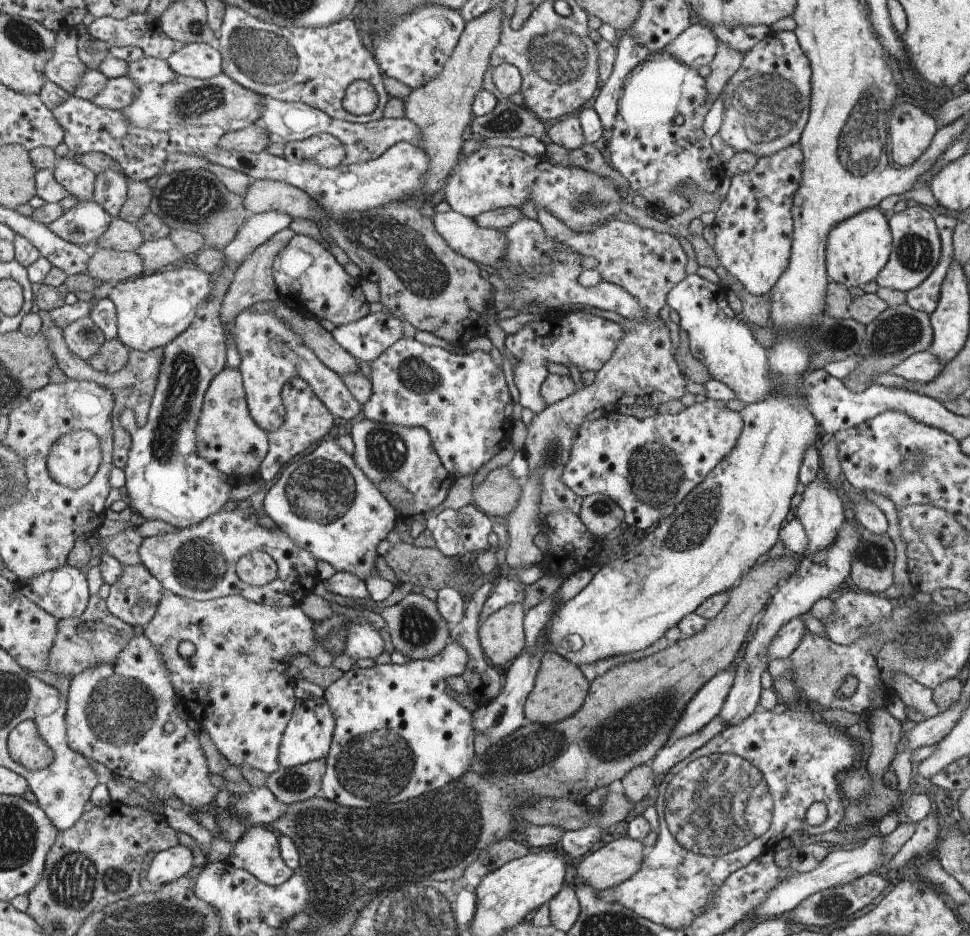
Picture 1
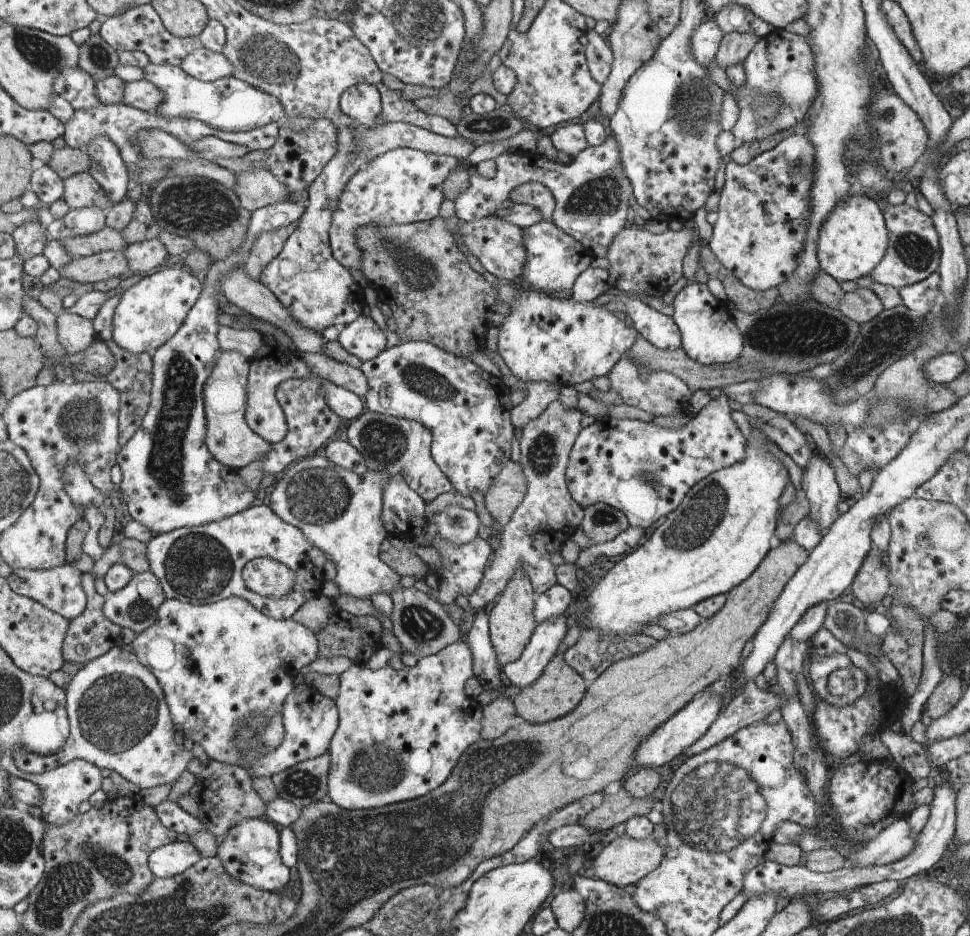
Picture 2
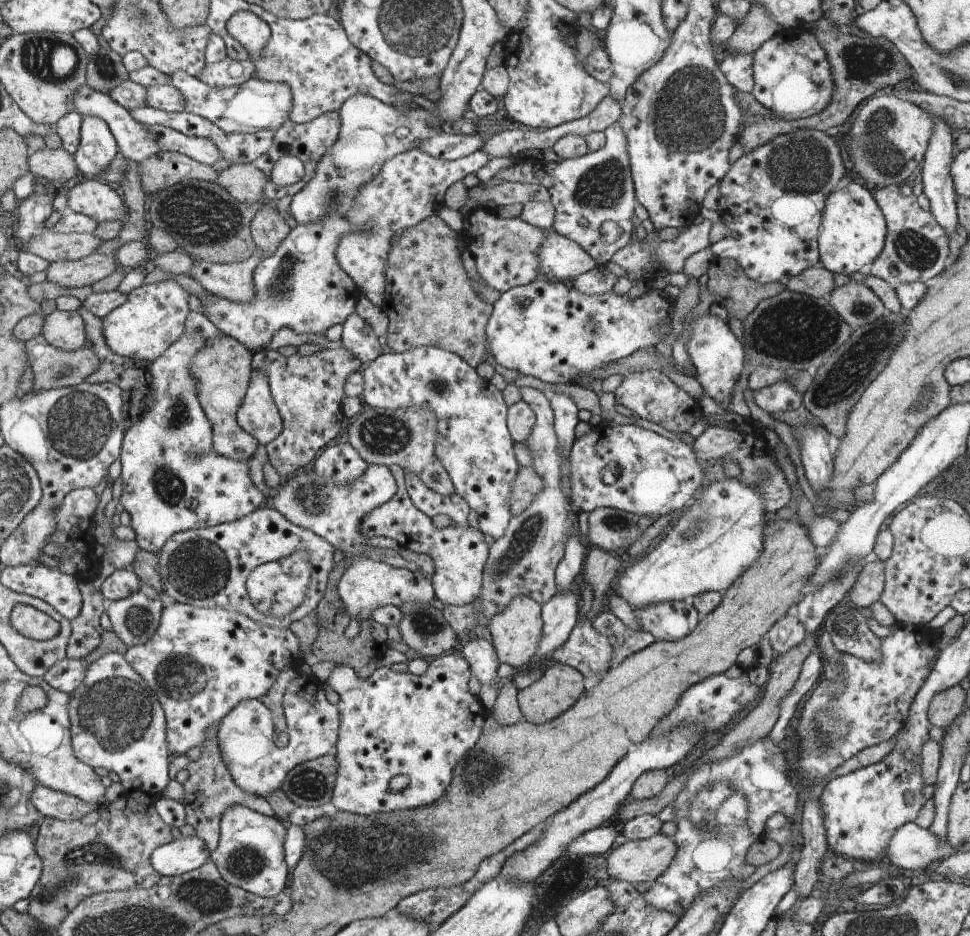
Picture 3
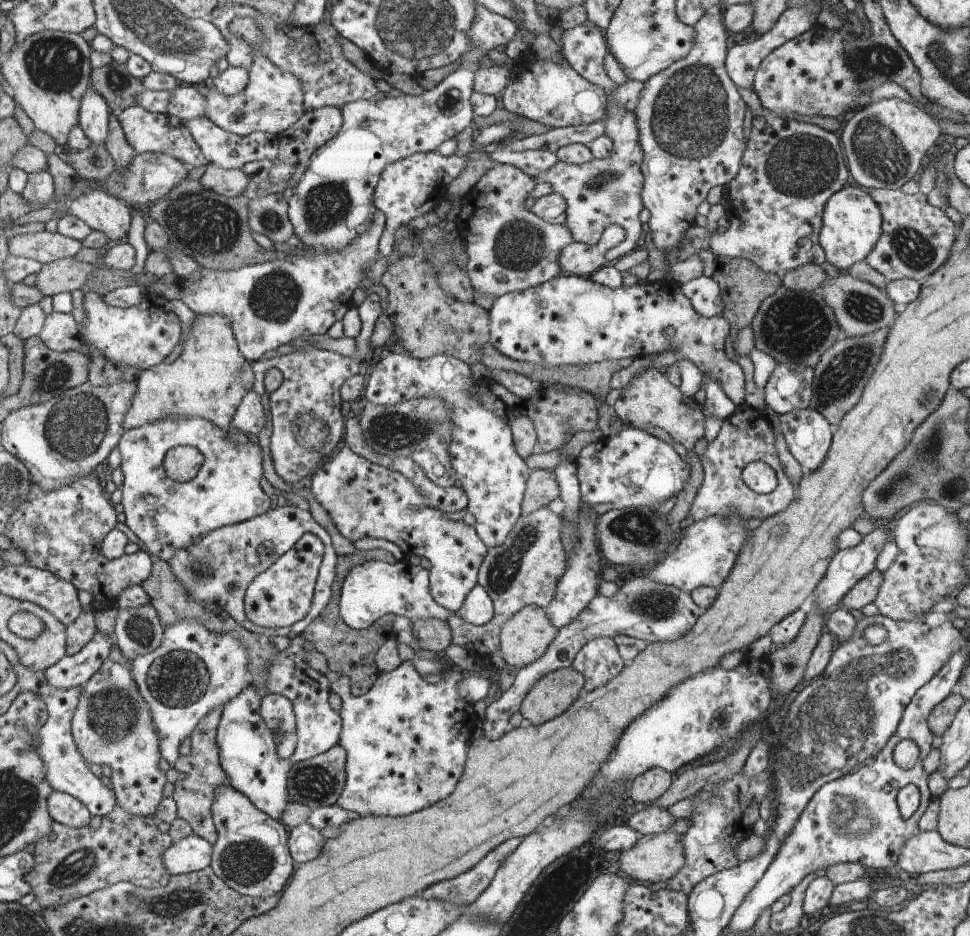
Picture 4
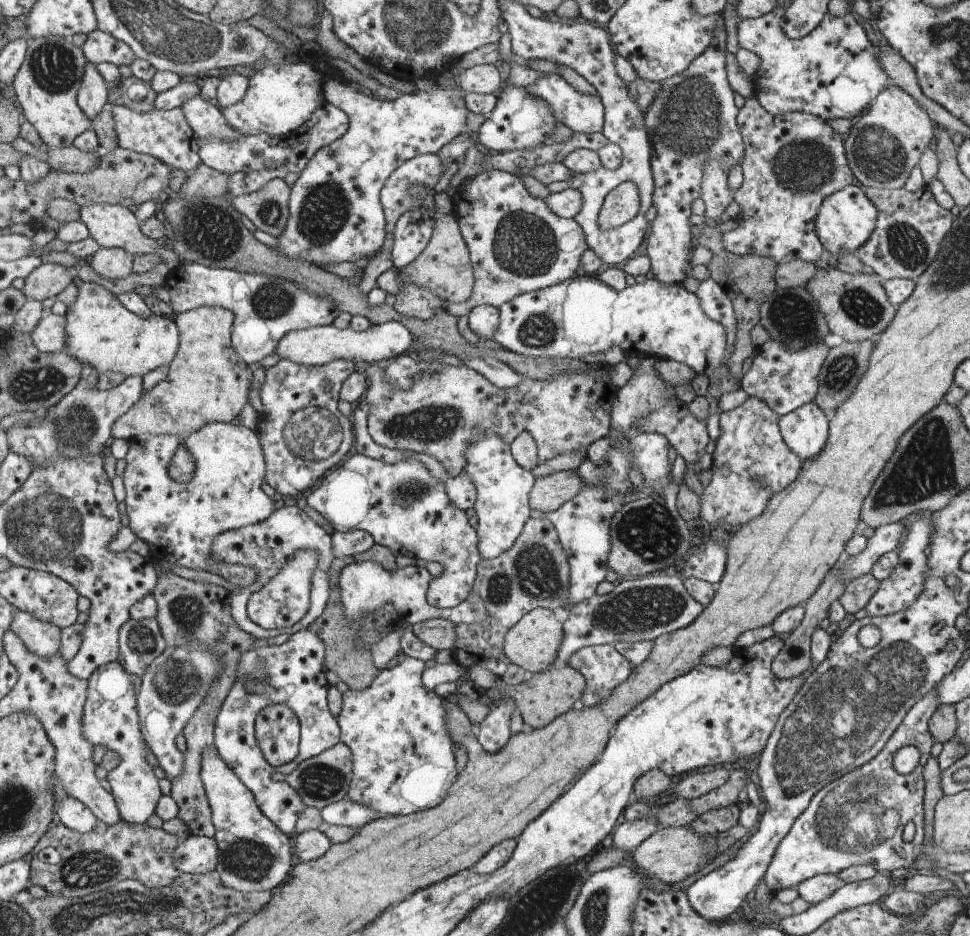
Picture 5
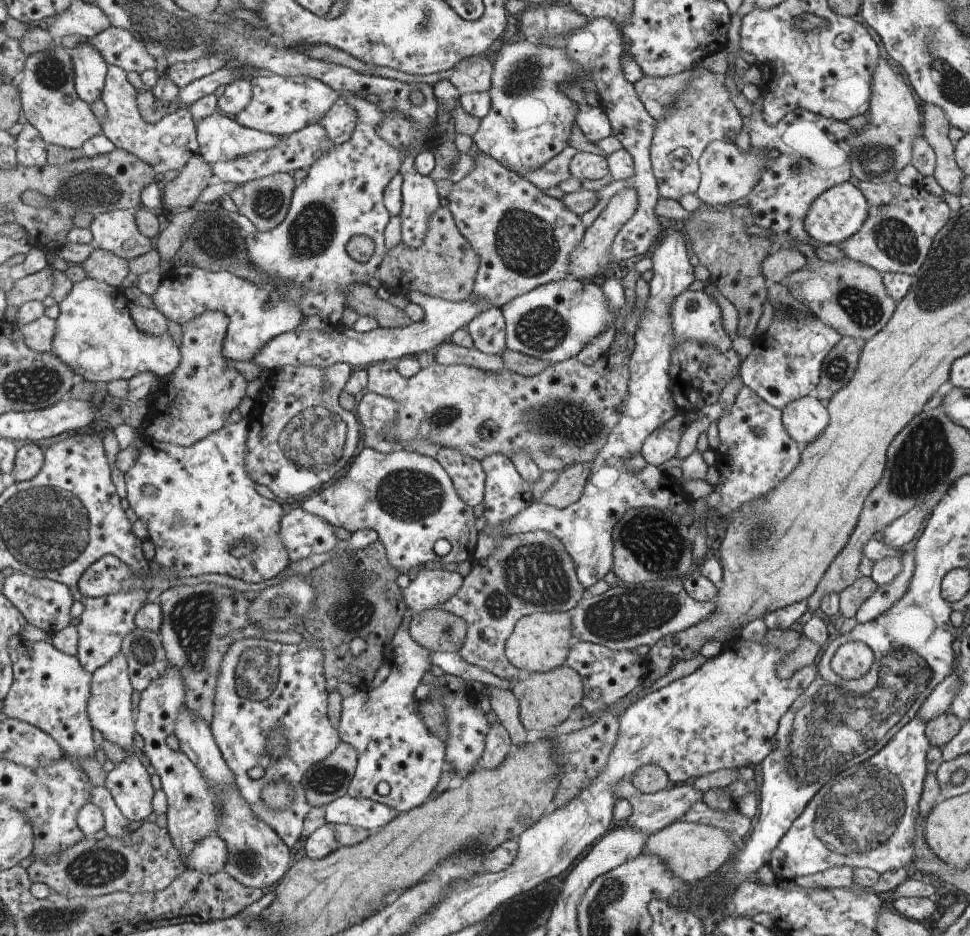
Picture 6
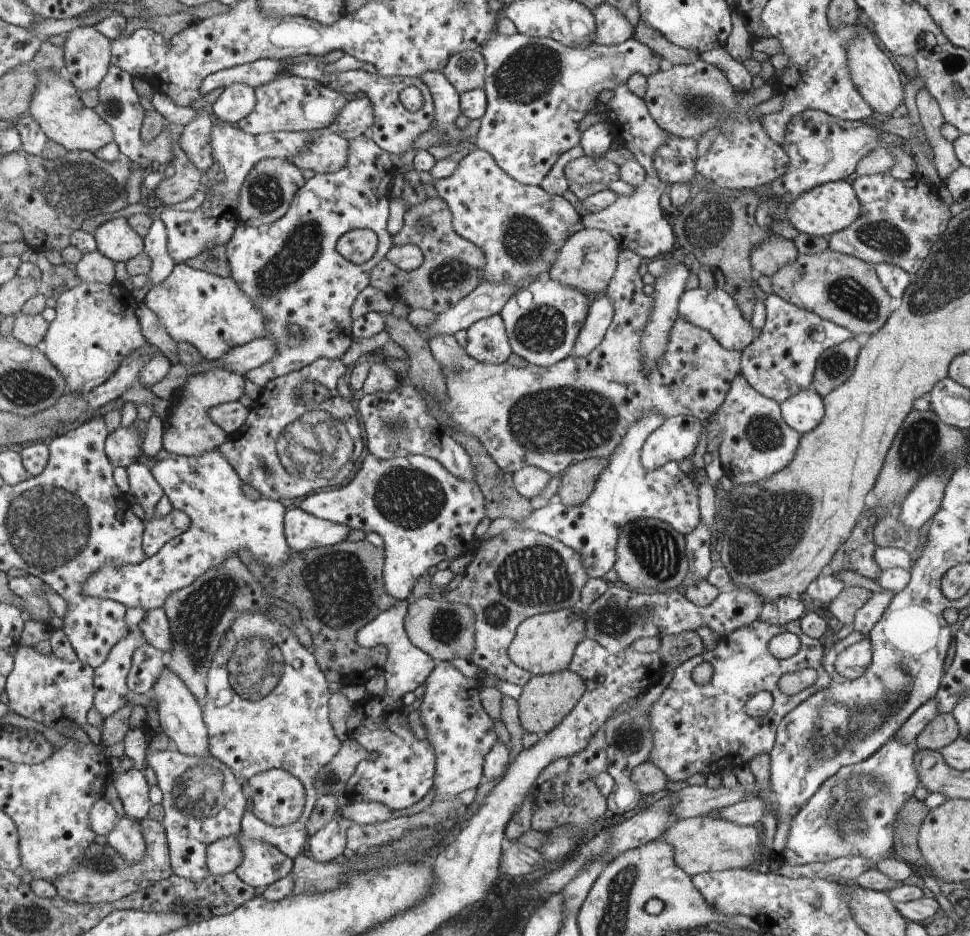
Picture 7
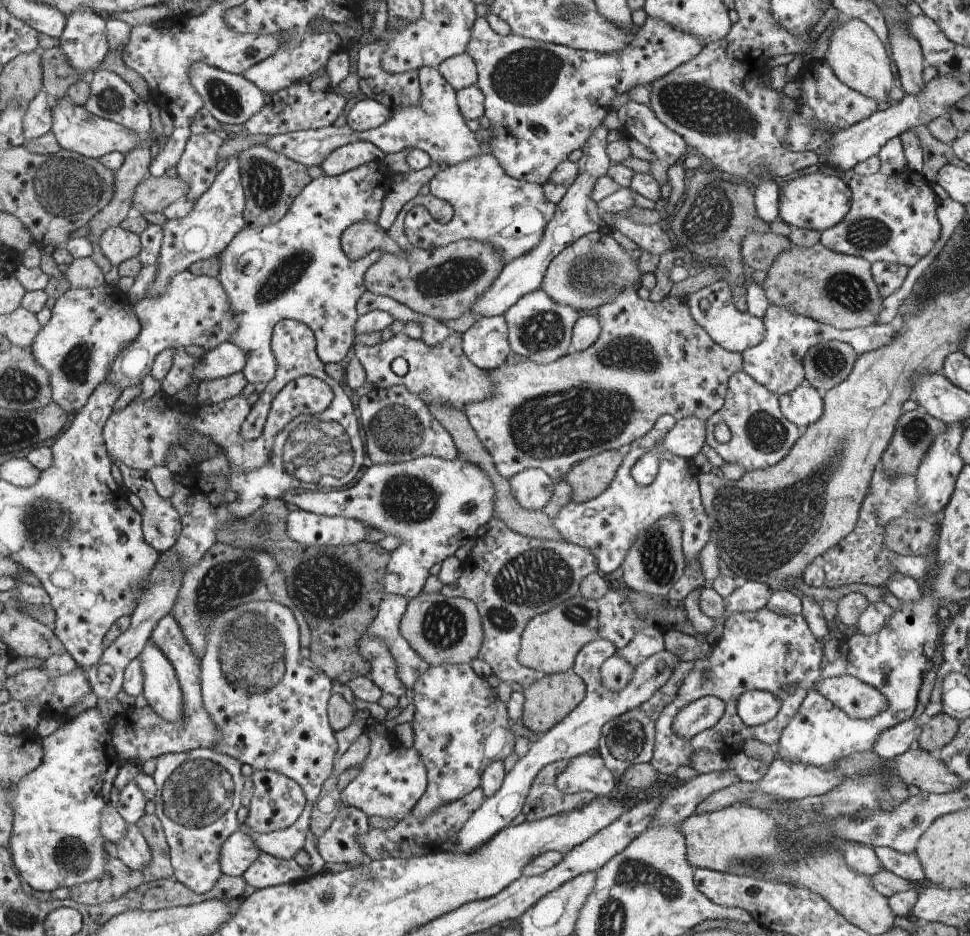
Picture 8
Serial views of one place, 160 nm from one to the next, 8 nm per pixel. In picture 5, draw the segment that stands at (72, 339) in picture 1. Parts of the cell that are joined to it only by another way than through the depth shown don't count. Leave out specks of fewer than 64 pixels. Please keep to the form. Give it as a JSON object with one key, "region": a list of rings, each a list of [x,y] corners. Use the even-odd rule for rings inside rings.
{"region":[[[45,313],[31,332],[36,348],[46,354],[64,351],[66,348],[66,326],[67,318],[65,316]]]}

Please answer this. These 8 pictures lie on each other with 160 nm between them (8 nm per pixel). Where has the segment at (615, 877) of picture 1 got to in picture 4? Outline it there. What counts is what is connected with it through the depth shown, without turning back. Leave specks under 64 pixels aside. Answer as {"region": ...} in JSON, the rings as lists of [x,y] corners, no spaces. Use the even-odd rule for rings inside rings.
{"region":[[[665,831],[656,835],[642,835],[640,841],[636,842],[633,848],[618,852],[615,855],[615,860],[620,862],[620,871],[638,882],[667,883],[683,869],[686,851],[683,848],[682,836],[672,831]]]}

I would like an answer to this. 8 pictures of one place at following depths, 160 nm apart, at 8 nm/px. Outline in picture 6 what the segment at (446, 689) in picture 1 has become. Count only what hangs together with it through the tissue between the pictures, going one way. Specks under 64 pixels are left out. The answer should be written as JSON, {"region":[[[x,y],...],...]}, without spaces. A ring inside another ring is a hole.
{"region":[[[398,627],[392,636],[392,662],[391,671],[380,686],[359,690],[356,694],[343,699],[343,712],[338,731],[342,742],[347,742],[357,750],[357,767],[353,779],[350,781],[347,794],[351,797],[369,798],[379,803],[387,804],[399,813],[407,813],[418,808],[434,792],[442,766],[444,766],[444,744],[436,736],[430,736],[424,722],[418,718],[418,704],[414,702],[414,690],[422,682],[426,670],[430,670],[430,658],[424,648],[412,642],[409,629]],[[380,782],[388,782],[389,794],[378,794],[376,786]]]}

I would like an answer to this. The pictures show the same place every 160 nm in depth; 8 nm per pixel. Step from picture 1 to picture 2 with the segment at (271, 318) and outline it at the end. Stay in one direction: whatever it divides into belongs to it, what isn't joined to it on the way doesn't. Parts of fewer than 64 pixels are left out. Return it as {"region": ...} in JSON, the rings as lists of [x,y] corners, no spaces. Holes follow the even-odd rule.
{"region":[[[272,339],[264,340],[263,345],[252,357],[251,374],[247,377],[247,410],[248,426],[270,444],[283,440],[290,432],[286,414],[276,398],[276,390],[283,381],[295,377],[313,377],[310,368],[300,358],[298,352],[283,351]],[[319,380],[323,382],[323,394],[326,395],[327,402],[340,418],[354,420],[366,411],[366,401],[359,395],[330,381]]]}

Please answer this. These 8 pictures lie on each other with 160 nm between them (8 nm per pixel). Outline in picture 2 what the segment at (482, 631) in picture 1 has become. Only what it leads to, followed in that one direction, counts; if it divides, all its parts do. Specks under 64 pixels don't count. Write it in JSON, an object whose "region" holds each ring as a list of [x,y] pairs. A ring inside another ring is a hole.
{"region":[[[520,569],[516,571],[516,576],[512,578],[511,584],[501,594],[501,597],[488,610],[489,635],[495,648],[498,662],[502,667],[504,664],[511,664],[522,657],[524,649],[530,644],[532,633],[535,632],[538,624],[534,611],[536,597],[537,591],[532,586],[528,574]]]}

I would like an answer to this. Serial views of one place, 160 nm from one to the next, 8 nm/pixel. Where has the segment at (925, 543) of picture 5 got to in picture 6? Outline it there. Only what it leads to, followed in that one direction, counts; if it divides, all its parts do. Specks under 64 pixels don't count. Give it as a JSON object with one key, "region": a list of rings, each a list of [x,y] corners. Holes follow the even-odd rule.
{"region":[[[913,544],[904,549],[904,554],[900,558],[903,564],[902,570],[893,578],[893,581],[879,586],[875,593],[862,603],[855,616],[858,623],[873,621],[904,596],[915,567],[911,547]]]}

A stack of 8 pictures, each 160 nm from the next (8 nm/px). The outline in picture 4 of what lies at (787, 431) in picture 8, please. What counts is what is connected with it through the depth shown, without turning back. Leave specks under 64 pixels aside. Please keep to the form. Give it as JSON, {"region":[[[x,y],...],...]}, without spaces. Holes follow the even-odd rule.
{"region":[[[742,403],[730,418],[727,418],[720,428],[717,437],[708,444],[701,463],[704,478],[698,494],[690,506],[689,516],[694,521],[704,520],[716,515],[742,516],[755,524],[762,519],[775,517],[778,512],[786,510],[788,504],[795,498],[795,487],[788,478],[776,451],[776,426],[772,425],[772,418],[768,418],[765,410],[760,411]],[[762,461],[768,463],[776,473],[777,487],[770,493],[757,494],[746,486],[742,472],[748,464]]]}

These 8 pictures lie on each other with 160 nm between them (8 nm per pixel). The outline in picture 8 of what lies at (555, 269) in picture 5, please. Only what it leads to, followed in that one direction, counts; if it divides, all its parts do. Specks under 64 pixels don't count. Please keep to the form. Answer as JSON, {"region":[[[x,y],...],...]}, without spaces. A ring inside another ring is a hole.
{"region":[[[494,154],[480,155],[468,159],[466,162],[452,165],[444,170],[439,170],[428,183],[430,194],[436,198],[447,200],[453,206],[453,217],[446,224],[441,224],[432,218],[429,211],[422,204],[411,208],[404,217],[404,234],[415,247],[428,250],[443,247],[460,239],[474,239],[477,241],[491,242],[496,250],[503,254],[504,264],[522,257],[535,248],[543,238],[543,234],[550,224],[556,210],[560,209],[546,197],[543,185],[529,183],[515,179],[507,174],[499,159]]]}

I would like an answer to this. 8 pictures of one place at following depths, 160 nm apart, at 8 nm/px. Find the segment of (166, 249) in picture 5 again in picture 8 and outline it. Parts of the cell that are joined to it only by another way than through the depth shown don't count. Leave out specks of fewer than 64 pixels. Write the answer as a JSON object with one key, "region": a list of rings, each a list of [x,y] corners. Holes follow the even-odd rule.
{"region":[[[120,226],[107,228],[99,238],[99,245],[114,266],[120,266],[124,261],[138,256],[142,249],[139,235]]]}

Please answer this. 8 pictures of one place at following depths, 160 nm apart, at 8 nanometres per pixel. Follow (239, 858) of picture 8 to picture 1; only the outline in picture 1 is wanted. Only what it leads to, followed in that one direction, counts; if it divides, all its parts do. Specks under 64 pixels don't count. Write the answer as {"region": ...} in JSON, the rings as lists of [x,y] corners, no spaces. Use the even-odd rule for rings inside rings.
{"region":[[[173,846],[160,852],[147,873],[147,886],[159,887],[175,881],[194,867],[194,856],[187,846]]]}

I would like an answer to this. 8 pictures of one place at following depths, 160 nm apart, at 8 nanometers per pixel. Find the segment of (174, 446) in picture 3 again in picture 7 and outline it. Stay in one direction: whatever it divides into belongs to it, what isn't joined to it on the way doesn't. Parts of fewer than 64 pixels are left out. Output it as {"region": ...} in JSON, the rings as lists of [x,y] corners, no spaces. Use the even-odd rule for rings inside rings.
{"region":[[[216,448],[201,457],[170,455],[172,458],[158,461],[151,473],[165,491],[173,508],[183,512],[190,519],[188,530],[167,542],[154,556],[147,557],[140,564],[104,564],[82,584],[83,595],[91,598],[112,599],[124,603],[124,606],[127,607],[140,606],[146,611],[151,611],[162,607],[172,593],[190,586],[208,569],[223,563],[226,557],[231,556],[232,553],[237,554],[240,549],[246,548],[254,559],[259,560],[262,564],[272,565],[271,574],[276,569],[282,568],[286,564],[286,560],[292,558],[290,547],[284,540],[286,508],[280,504],[280,501],[264,497],[257,500],[246,498],[242,492],[243,480],[222,452]]]}

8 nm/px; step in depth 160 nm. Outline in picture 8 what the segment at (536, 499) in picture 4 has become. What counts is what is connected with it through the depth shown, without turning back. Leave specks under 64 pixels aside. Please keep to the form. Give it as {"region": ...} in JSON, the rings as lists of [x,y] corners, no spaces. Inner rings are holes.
{"region":[[[612,449],[576,464],[564,478],[573,490],[572,505],[599,497],[615,480],[624,457],[625,449]]]}

